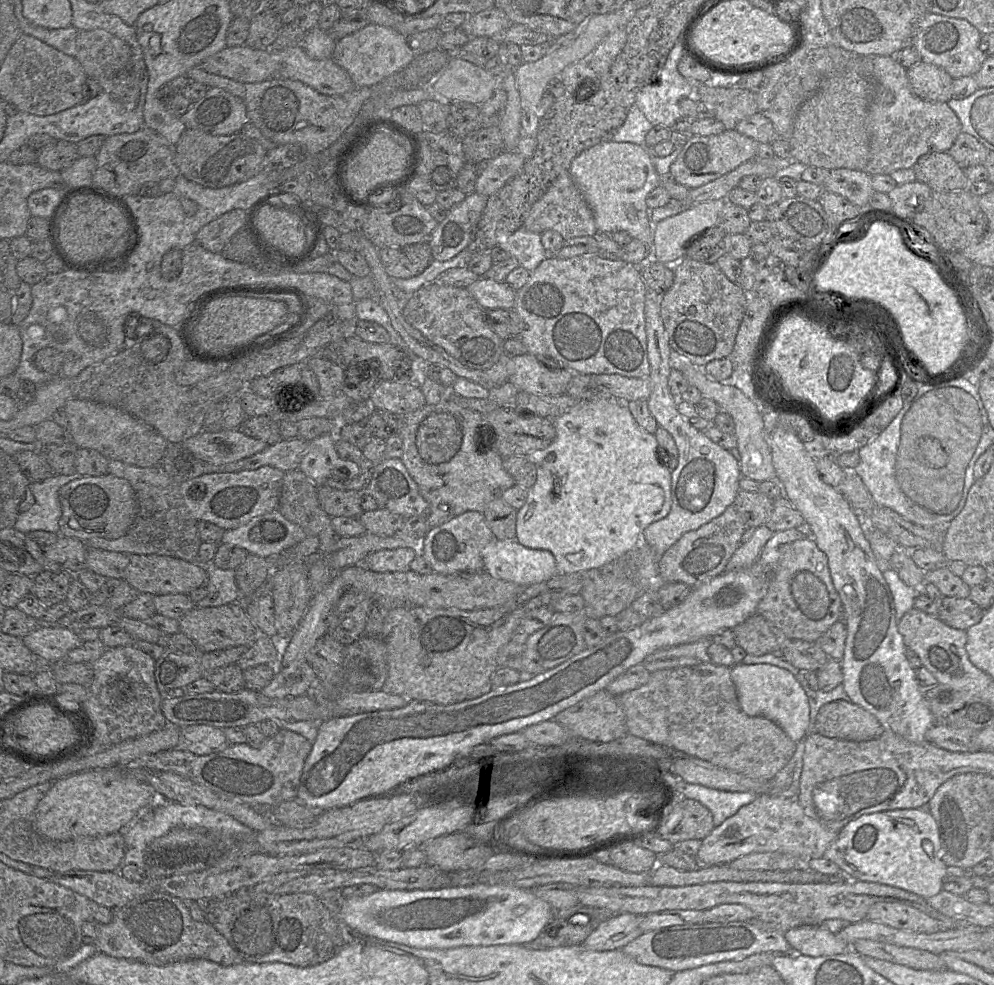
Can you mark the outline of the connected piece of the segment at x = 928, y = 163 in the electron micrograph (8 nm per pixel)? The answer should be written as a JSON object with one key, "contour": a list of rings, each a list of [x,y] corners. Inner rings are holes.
{"contour":[[[949,152],[923,155],[913,166],[916,180],[928,185],[932,191],[948,192],[967,189],[969,180]]]}

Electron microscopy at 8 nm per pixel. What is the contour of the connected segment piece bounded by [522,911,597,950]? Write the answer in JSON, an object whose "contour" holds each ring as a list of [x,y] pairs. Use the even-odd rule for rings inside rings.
{"contour":[[[555,911],[553,921],[546,927],[546,929],[533,941],[522,946],[532,950],[545,950],[555,947],[565,947],[573,945],[581,945],[583,941],[591,934],[597,927],[589,925],[589,915],[577,914],[570,917],[568,920],[555,920]]]}

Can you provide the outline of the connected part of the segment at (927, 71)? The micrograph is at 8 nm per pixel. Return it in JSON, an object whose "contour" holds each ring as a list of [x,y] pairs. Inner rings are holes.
{"contour":[[[922,59],[907,68],[910,86],[920,98],[945,102],[953,98],[954,79],[944,69]]]}

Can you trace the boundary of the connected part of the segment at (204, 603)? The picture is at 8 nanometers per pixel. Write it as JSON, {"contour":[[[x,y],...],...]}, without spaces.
{"contour":[[[212,565],[208,567],[206,583],[207,596],[195,603],[195,607],[216,607],[240,601],[240,590],[235,580],[235,569],[221,569]]]}

